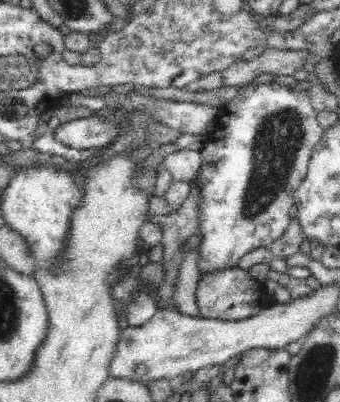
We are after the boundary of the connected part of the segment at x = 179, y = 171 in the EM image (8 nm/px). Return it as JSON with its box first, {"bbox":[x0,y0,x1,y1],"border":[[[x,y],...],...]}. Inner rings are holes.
{"bbox":[161,149,202,183],"border":[[[191,149],[175,150],[165,156],[161,164],[169,171],[173,181],[189,183],[200,170],[202,153]]]}

